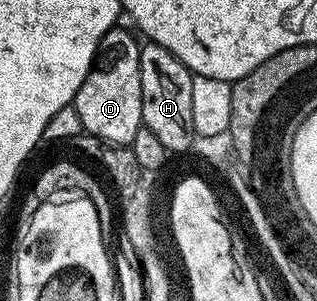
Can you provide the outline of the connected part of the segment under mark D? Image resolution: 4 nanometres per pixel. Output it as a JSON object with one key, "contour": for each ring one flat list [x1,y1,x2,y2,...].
{"contour":[[120,25,111,27,106,37,102,37,98,52,100,64,89,71,74,100,83,130,92,134,93,140,109,145,130,145,142,126,141,44,136,43,135,34,132,36,122,28]]}

